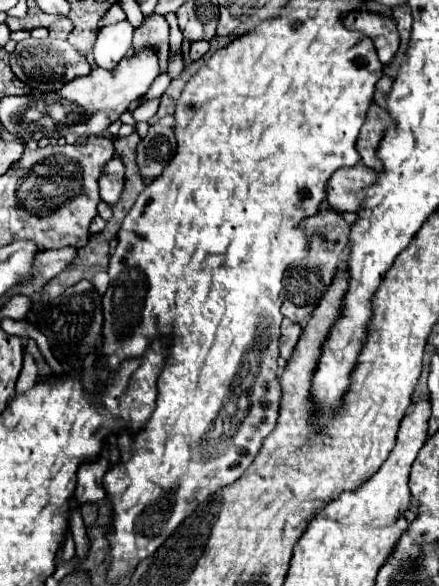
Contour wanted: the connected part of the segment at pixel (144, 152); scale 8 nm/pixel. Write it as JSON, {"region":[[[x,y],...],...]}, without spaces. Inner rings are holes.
{"region":[[[167,115],[149,127],[147,137],[137,145],[137,165],[143,179],[155,179],[163,173],[167,163],[173,159],[177,141],[175,141],[175,119]]]}

